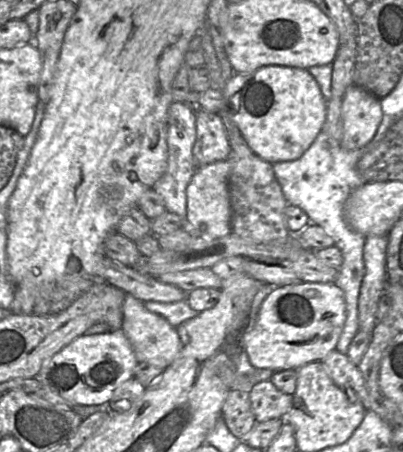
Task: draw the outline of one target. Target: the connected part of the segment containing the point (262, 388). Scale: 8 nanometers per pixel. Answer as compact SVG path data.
M270 380L256 383L249 391L249 398L256 423L282 419L292 405L292 395L278 390Z

